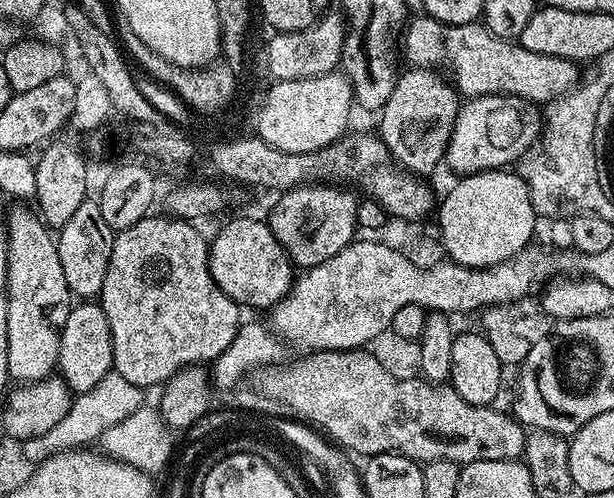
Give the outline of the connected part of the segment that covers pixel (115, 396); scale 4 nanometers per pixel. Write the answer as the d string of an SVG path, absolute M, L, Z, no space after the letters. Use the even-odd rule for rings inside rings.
M112 370L96 388L76 395L71 401L69 411L49 432L24 439L20 443L19 451L33 466L36 466L55 454L92 445L106 429L113 428L115 424L119 424L121 420L139 410L145 402L143 394L144 391L139 386L130 384L129 380Z

